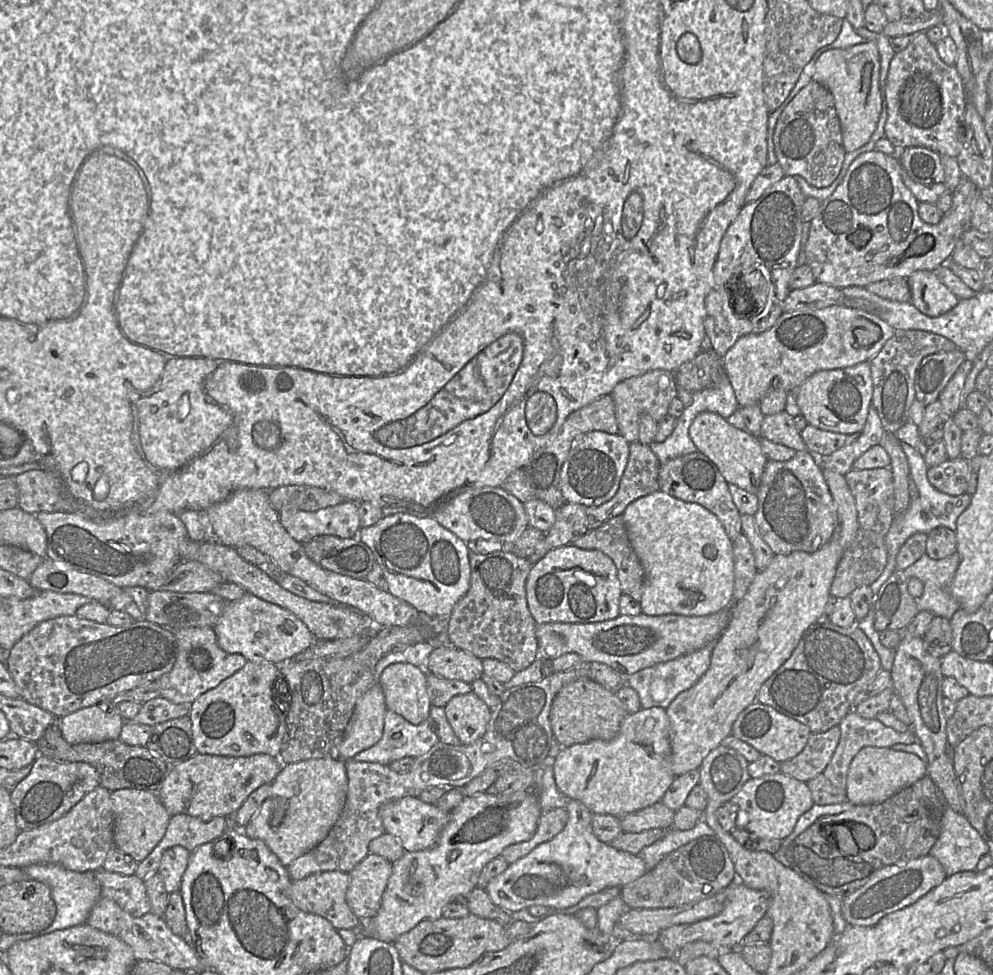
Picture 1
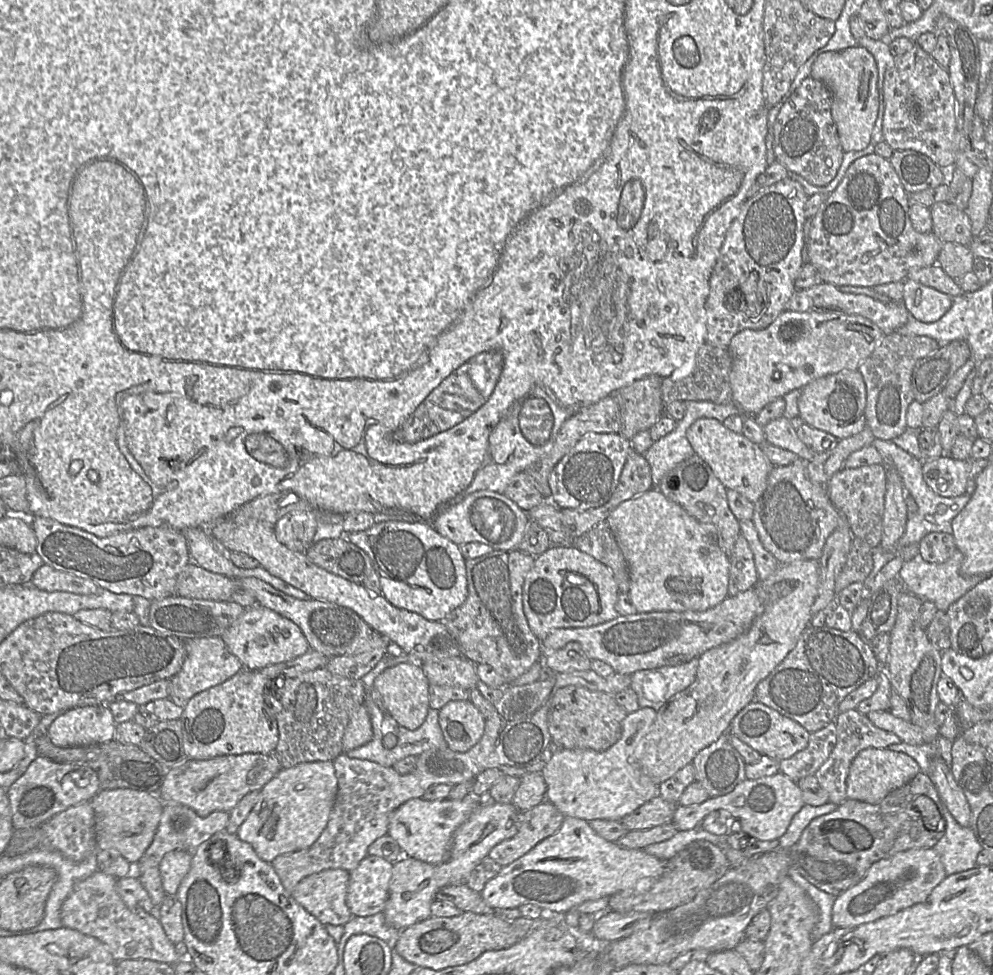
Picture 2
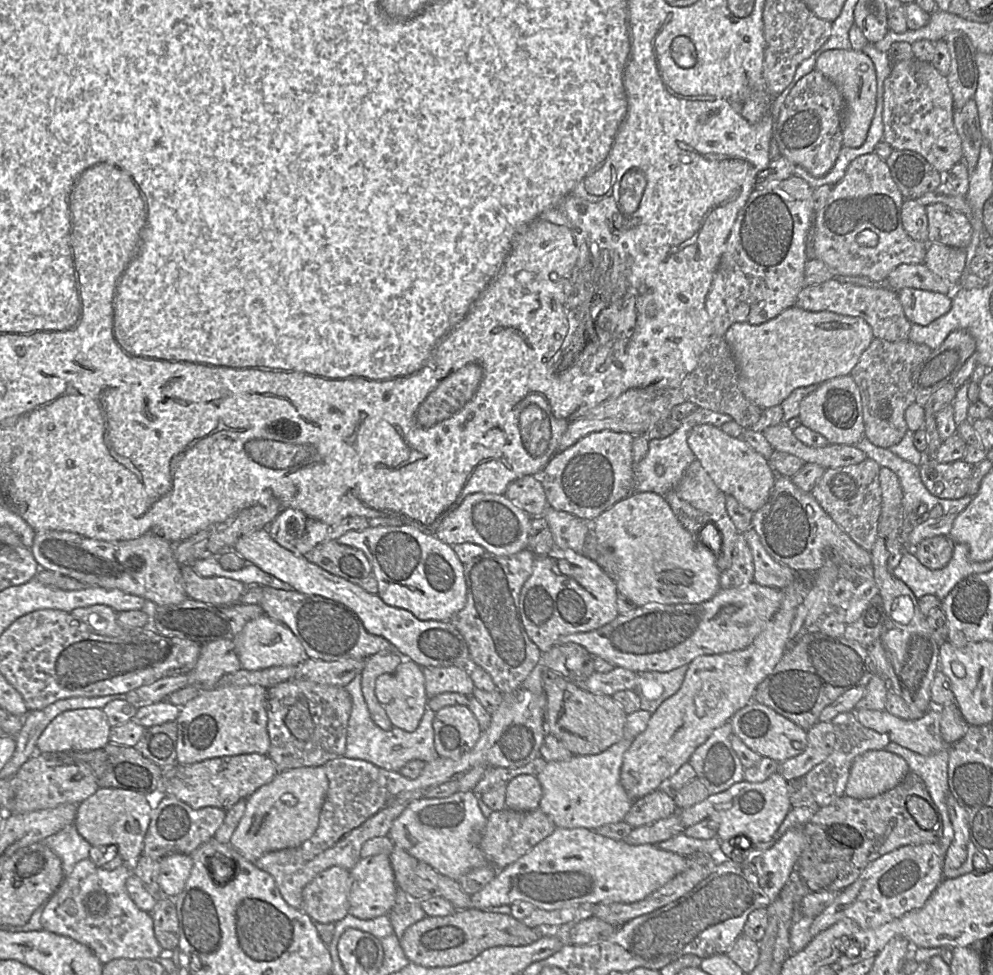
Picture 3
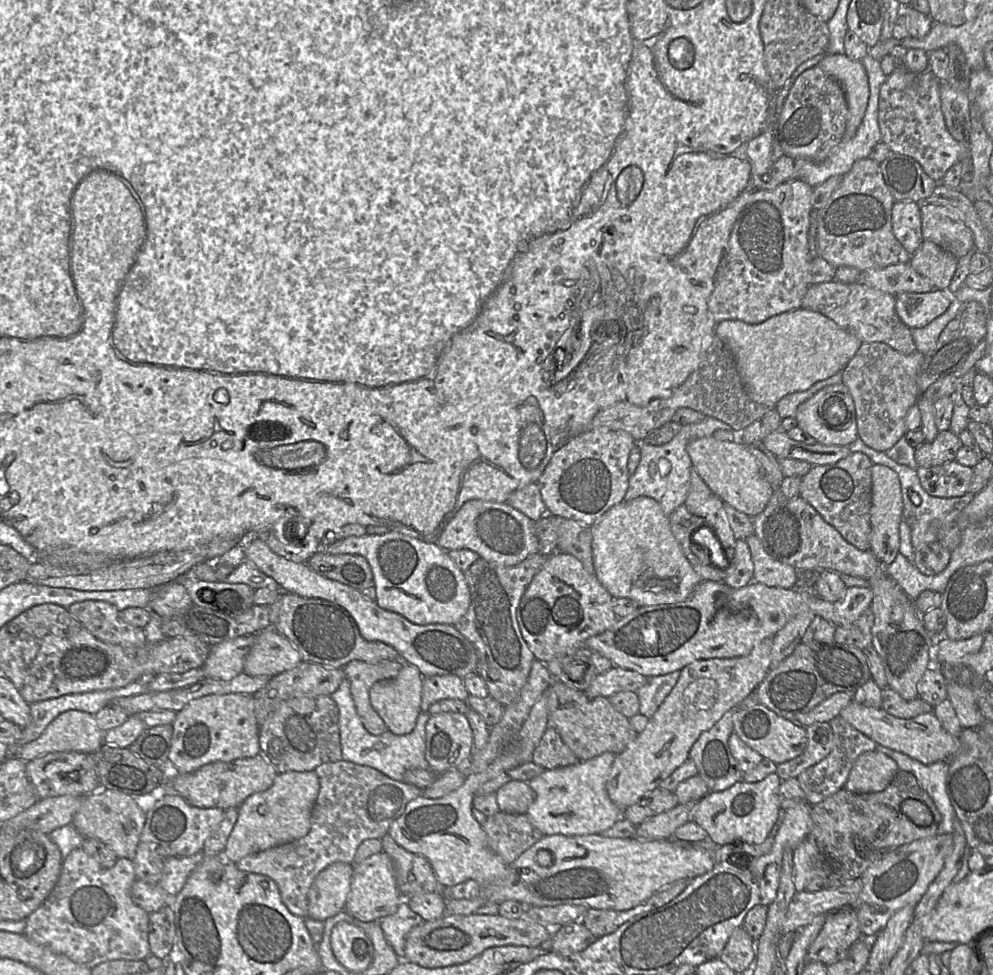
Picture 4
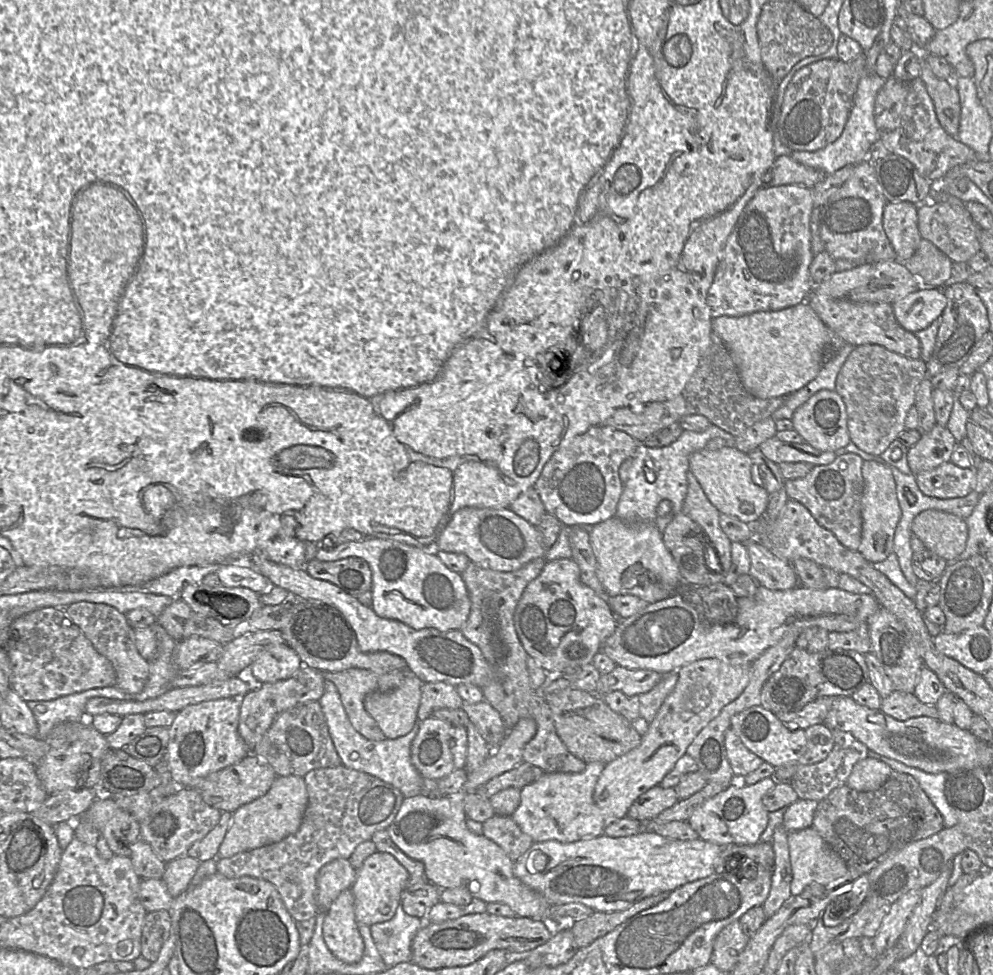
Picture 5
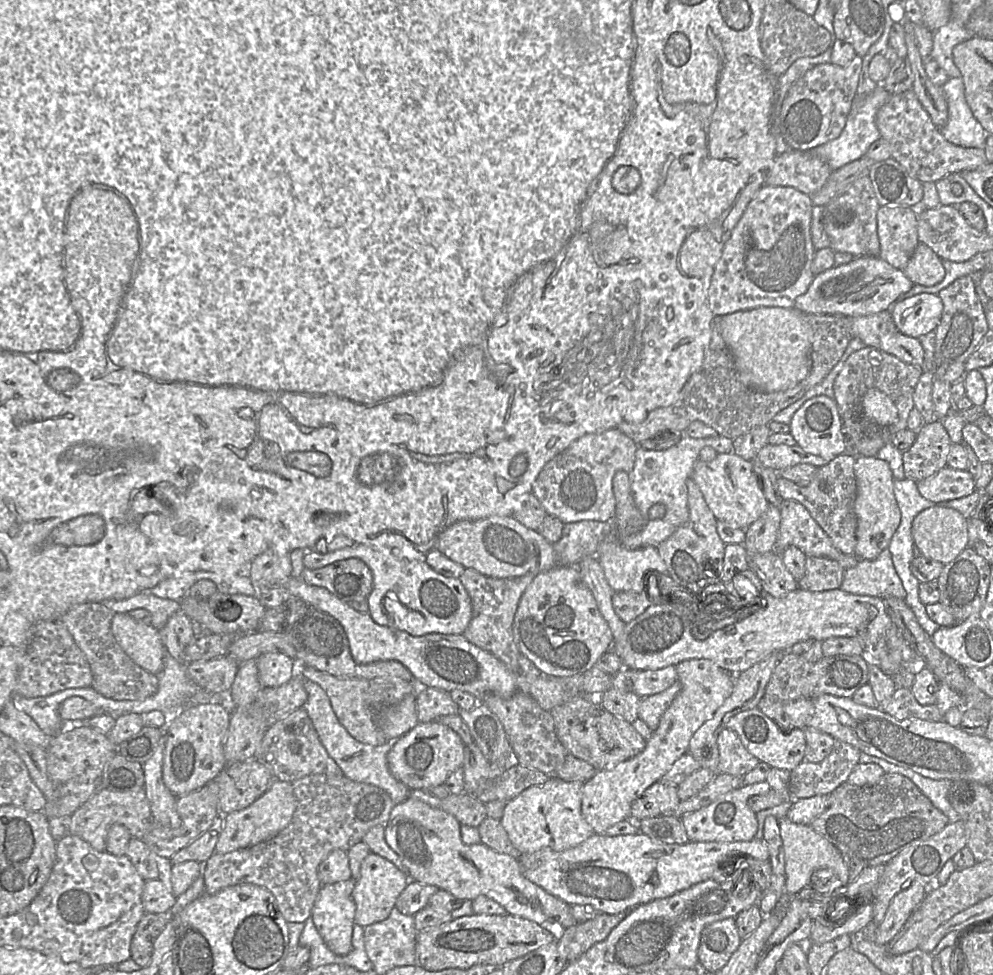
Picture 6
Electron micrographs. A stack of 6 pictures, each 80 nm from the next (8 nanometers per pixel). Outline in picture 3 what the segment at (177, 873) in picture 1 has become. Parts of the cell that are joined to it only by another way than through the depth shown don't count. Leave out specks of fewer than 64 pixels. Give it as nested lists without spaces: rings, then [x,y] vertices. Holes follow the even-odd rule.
[[[172,853],[160,860],[159,885],[161,895],[175,898],[185,887],[193,867],[191,855]]]

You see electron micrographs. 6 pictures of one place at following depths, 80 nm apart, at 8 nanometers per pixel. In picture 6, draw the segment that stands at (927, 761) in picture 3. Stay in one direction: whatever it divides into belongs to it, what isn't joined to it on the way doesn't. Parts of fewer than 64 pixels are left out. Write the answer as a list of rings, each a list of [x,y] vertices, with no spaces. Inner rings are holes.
[[[861,753],[859,763],[878,764],[886,774],[898,773],[909,778],[932,804],[948,817],[950,823],[961,820],[960,815],[953,808],[949,800],[949,790],[953,781],[947,779],[931,779],[911,769],[892,764],[884,759],[865,753]]]

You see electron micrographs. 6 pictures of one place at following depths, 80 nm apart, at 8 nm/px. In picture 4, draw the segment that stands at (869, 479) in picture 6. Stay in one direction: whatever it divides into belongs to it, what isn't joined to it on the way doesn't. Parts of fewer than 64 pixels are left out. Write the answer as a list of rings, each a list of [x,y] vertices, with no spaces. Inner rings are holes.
[[[874,464],[871,468],[872,504],[870,509],[869,550],[884,566],[890,565],[899,553],[899,523],[903,512],[902,493],[898,475],[884,465]]]

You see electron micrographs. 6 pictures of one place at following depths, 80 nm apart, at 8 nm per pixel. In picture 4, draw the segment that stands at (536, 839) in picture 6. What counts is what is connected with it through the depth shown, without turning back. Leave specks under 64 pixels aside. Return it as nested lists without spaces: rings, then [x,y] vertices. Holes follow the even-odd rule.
[[[605,752],[590,760],[580,761],[575,765],[545,770],[541,775],[528,782],[535,792],[535,800],[529,806],[526,813],[533,826],[543,836],[555,834],[565,836],[601,834],[611,828],[623,817],[623,810],[612,802],[606,791],[606,781],[615,758],[615,753]]]

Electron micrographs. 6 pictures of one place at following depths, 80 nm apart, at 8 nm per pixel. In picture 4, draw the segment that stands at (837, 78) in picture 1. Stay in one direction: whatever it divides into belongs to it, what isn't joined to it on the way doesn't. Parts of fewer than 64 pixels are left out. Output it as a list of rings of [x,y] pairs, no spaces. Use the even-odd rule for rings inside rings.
[[[845,54],[827,55],[817,66],[819,66],[825,74],[837,80],[844,91],[847,102],[847,123],[844,137],[851,139],[855,136],[863,120],[869,100],[870,91],[866,70],[860,60],[850,59]]]

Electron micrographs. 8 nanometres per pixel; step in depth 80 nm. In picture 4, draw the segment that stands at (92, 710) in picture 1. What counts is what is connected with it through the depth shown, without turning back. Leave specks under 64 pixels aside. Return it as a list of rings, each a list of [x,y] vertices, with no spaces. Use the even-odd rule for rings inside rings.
[[[68,710],[58,715],[44,730],[39,738],[25,745],[15,745],[7,742],[9,755],[15,756],[25,762],[53,752],[82,752],[94,753],[104,743],[105,731],[98,726],[95,716],[79,710]]]

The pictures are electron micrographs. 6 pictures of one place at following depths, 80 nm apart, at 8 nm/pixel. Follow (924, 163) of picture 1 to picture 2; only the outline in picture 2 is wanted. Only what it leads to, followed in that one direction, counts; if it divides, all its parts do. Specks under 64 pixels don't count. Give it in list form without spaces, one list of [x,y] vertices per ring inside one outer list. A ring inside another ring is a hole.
[[[896,150],[889,160],[908,194],[944,183],[944,169],[920,152]]]

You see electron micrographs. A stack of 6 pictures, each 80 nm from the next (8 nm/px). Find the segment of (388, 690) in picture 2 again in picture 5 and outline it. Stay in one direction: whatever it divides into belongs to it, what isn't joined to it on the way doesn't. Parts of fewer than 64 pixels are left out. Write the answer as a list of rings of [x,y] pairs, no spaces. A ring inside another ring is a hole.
[[[406,672],[403,683],[396,689],[382,693],[372,692],[365,698],[365,708],[375,719],[386,739],[397,739],[407,735],[417,722],[423,682],[415,675]]]

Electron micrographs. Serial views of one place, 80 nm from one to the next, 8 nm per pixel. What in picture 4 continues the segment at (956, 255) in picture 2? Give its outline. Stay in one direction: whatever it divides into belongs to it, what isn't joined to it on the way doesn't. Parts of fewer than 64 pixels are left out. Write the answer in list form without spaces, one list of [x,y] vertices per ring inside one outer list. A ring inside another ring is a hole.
[[[923,240],[909,265],[936,289],[945,290],[955,274],[958,258],[932,241]]]

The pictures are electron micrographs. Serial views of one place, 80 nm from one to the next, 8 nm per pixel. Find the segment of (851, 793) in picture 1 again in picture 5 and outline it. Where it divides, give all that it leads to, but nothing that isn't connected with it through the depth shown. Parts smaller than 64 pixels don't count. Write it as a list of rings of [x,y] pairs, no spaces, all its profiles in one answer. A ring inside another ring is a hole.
[[[866,757],[858,761],[846,782],[857,791],[872,791],[880,788],[892,774],[893,769],[875,758]]]

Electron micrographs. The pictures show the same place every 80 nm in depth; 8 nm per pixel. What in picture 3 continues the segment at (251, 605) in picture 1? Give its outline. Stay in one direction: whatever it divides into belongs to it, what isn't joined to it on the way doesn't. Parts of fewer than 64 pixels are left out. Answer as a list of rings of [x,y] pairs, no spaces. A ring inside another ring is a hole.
[[[266,614],[247,622],[232,640],[241,667],[245,670],[256,671],[275,666],[298,666],[308,659],[301,642],[291,629]]]

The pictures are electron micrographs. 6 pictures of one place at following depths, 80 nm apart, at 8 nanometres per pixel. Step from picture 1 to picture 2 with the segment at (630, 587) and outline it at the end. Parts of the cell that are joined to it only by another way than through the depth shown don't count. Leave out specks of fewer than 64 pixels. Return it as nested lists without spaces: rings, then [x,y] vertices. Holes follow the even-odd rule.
[[[599,523],[574,540],[573,545],[606,565],[614,575],[620,593],[628,593],[629,572],[624,556],[606,523]]]

